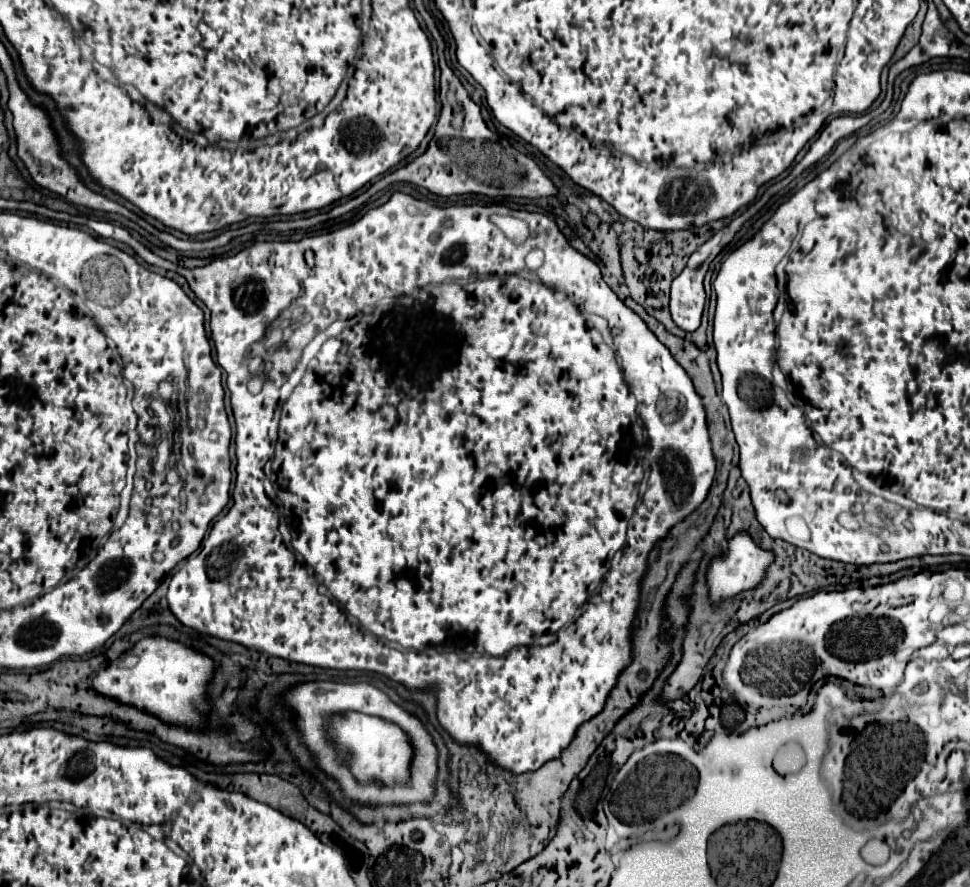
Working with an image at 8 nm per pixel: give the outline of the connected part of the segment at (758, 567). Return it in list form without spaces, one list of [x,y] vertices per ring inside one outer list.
[[[747,531],[735,533],[731,539],[727,539],[727,549],[723,549],[719,555],[715,555],[707,569],[707,589],[709,589],[709,601],[719,603],[733,599],[735,595],[755,589],[763,583],[767,569],[773,565],[775,553],[769,549],[759,547],[753,537]]]

